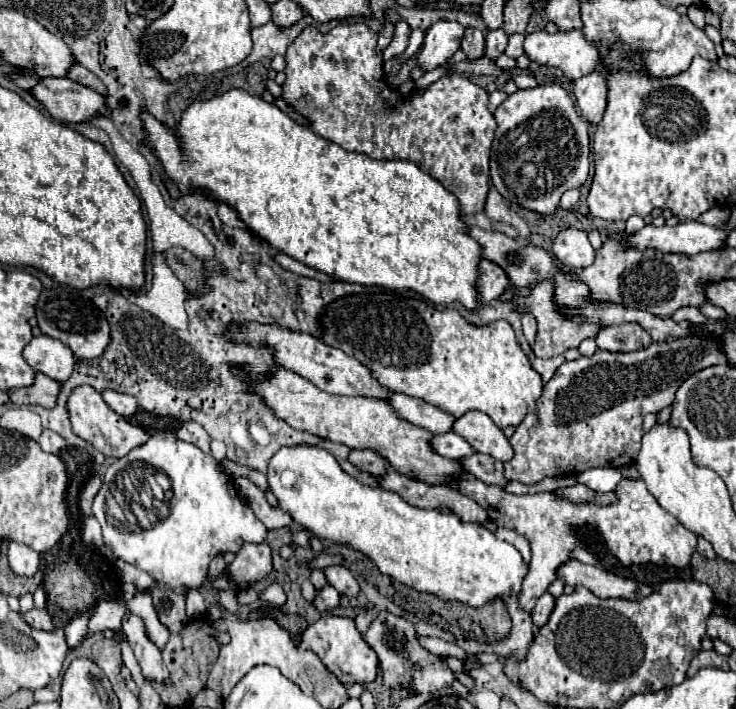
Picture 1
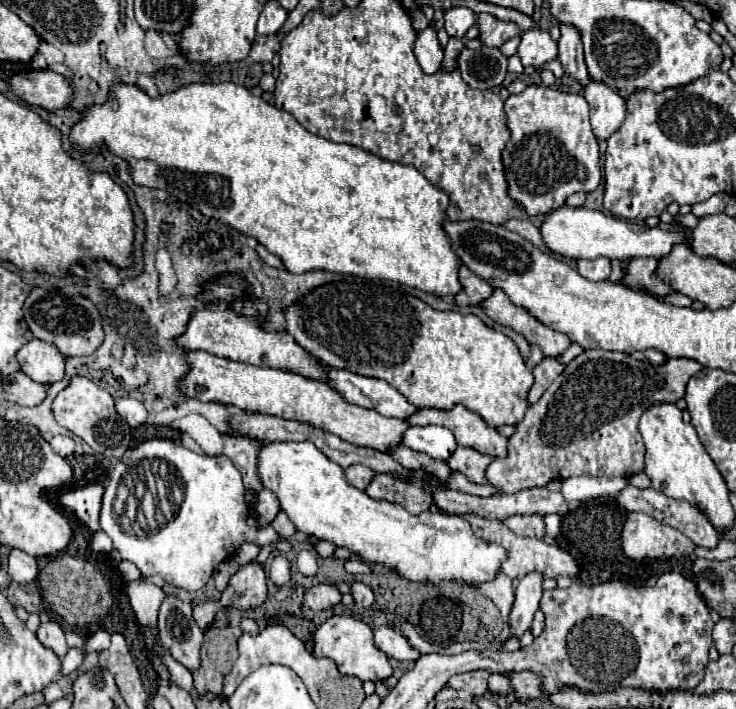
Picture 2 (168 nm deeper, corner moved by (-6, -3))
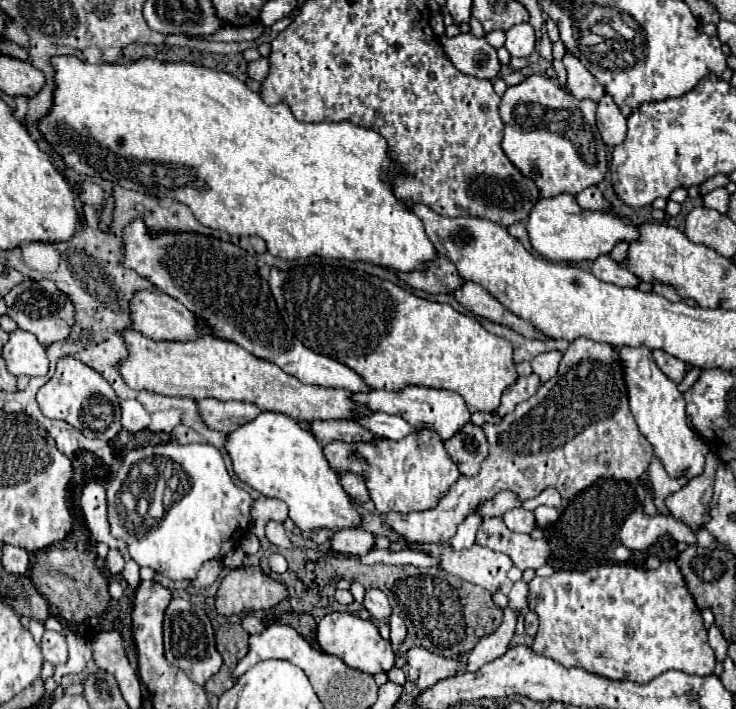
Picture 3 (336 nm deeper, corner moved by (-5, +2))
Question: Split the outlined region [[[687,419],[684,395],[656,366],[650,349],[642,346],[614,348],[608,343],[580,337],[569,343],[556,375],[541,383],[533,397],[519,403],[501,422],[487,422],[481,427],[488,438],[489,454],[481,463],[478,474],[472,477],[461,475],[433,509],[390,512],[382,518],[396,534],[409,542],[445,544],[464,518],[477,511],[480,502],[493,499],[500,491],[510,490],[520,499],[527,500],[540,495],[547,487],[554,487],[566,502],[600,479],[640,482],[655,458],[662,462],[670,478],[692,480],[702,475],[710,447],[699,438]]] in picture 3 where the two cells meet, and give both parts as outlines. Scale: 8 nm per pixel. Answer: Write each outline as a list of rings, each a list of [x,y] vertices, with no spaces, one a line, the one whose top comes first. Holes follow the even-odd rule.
[[[585,337],[569,343],[556,375],[546,383],[541,383],[533,397],[519,403],[501,422],[487,422],[481,428],[488,438],[489,454],[481,463],[479,473],[472,477],[461,475],[433,509],[383,514],[383,521],[396,534],[409,542],[445,544],[454,536],[464,518],[477,511],[480,502],[493,499],[500,491],[510,490],[520,499],[527,500],[540,495],[547,487],[554,487],[566,502],[600,479],[640,482],[652,459],[655,459],[652,445],[640,433],[638,424],[631,416],[624,370],[616,348]]]
[[[615,347],[618,352],[622,367],[624,370],[624,380],[628,390],[629,407],[633,421],[638,424],[640,433],[648,439],[653,447],[654,458],[662,462],[664,470],[672,479],[685,478],[687,480],[694,479],[695,476],[702,475],[706,459],[709,454],[710,447],[702,438],[699,438],[695,430],[688,423],[688,415],[685,410],[685,397],[678,390],[678,386],[674,381],[668,379],[659,367],[656,366],[652,352],[647,347]]]

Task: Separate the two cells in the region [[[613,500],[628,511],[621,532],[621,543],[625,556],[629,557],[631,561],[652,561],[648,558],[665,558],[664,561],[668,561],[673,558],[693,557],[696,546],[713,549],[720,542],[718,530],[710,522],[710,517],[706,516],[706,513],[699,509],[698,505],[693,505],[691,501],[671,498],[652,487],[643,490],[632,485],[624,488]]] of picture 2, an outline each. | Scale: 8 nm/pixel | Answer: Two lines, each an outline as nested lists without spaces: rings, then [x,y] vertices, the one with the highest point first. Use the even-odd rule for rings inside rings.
[[[632,485],[624,488],[613,500],[618,502],[619,506],[623,507],[628,513],[643,512],[643,514],[652,516],[654,520],[657,520],[663,525],[672,526],[689,537],[695,546],[713,549],[717,547],[718,542],[720,542],[718,530],[715,529],[715,525],[710,522],[710,517],[706,516],[706,513],[703,512],[702,509],[699,509],[698,505],[693,505],[691,501],[671,498],[652,487],[643,490],[641,488],[635,488],[635,486]]]
[[[630,512],[626,517],[621,543],[625,556],[631,561],[693,557],[696,548],[694,542],[679,530],[663,525],[643,512]]]

